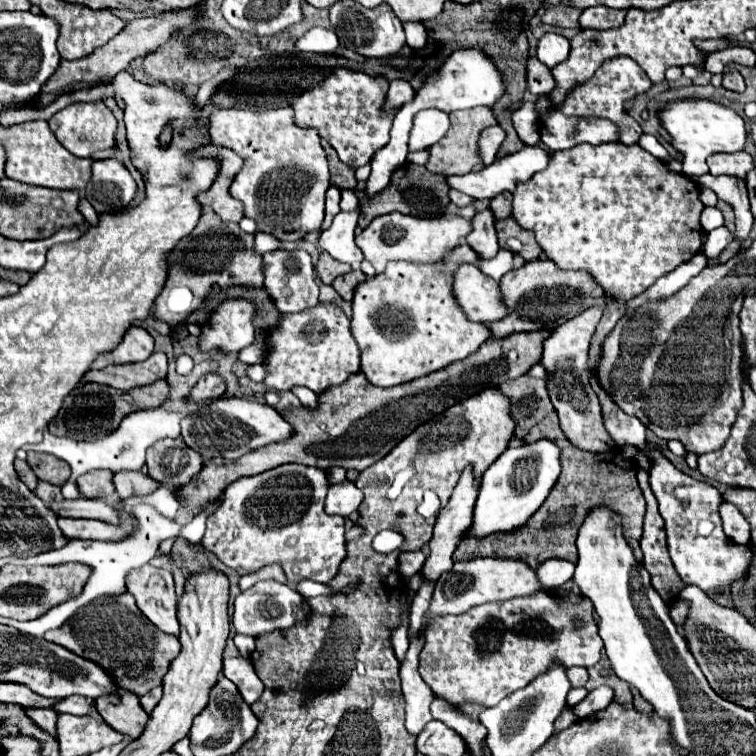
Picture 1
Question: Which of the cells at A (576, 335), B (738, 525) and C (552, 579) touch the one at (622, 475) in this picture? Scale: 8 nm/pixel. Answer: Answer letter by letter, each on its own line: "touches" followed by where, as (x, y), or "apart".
A: touches (570, 442)
B: apart
C: touches (556, 558)

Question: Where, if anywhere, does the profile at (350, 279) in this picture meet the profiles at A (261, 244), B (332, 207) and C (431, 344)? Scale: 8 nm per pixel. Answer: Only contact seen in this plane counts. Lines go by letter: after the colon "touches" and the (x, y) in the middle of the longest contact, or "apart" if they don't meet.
A: apart
B: apart
C: touches (356, 288)

